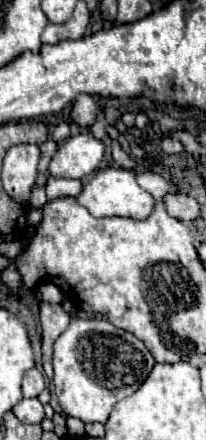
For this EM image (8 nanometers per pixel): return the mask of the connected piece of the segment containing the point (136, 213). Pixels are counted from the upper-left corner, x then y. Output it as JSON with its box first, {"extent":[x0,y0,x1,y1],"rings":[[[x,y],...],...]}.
{"extent":[76,167,154,219],"rings":[[[108,167],[106,171],[98,171],[90,181],[86,181],[76,201],[84,205],[94,217],[118,215],[118,217],[146,219],[154,209],[154,197],[136,183],[134,173],[128,169],[114,169],[114,167]]]}

